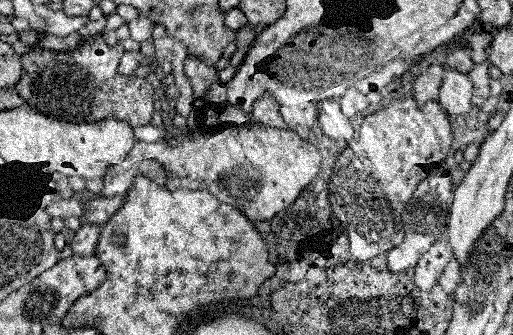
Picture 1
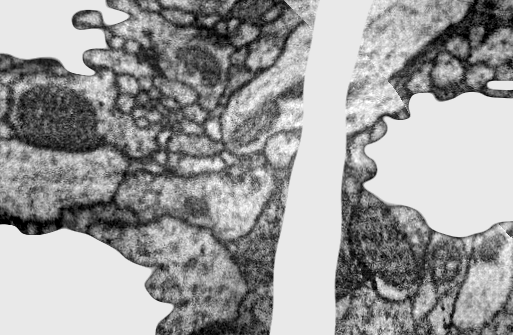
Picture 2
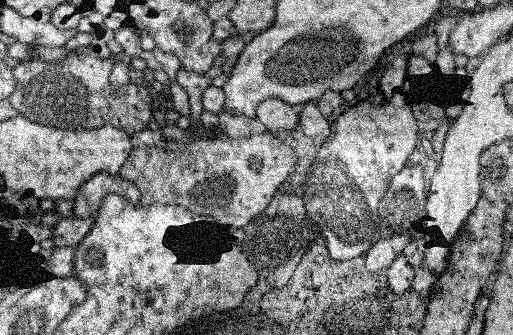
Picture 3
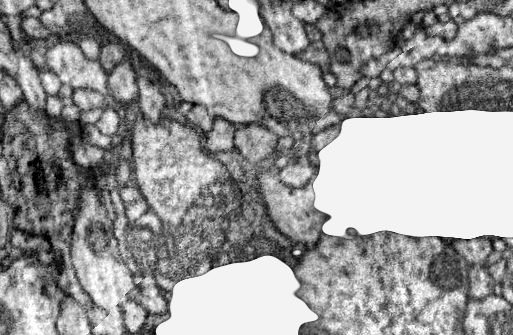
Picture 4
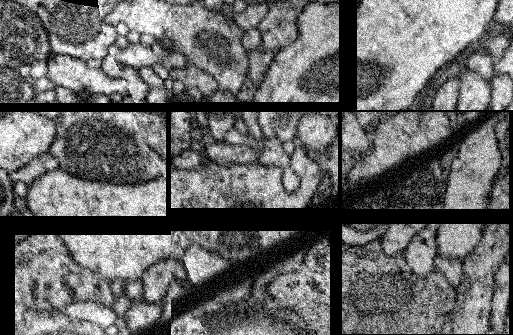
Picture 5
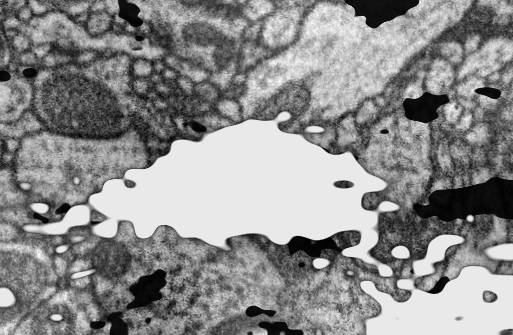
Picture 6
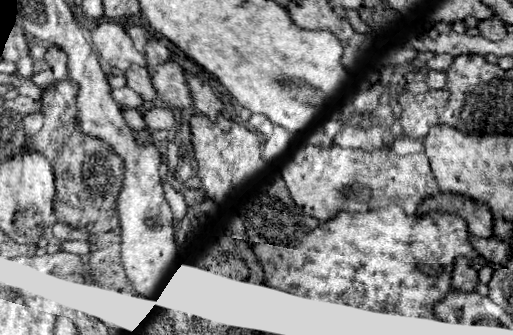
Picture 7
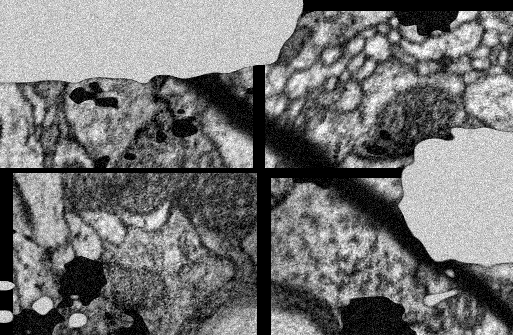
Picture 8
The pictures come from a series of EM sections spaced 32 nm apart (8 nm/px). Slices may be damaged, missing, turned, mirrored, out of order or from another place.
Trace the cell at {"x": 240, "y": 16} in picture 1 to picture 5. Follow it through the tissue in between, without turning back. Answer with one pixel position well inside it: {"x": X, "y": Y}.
{"x": 252, "y": 40}

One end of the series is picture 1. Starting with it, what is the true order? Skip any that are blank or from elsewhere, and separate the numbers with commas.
1, 3, 8, 5, 7, 2, 6, 4

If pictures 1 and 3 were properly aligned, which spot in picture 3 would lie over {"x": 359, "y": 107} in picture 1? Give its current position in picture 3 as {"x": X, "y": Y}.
{"x": 334, "y": 105}

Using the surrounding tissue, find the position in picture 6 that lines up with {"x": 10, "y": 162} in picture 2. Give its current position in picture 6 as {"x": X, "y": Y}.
{"x": 47, "y": 150}

